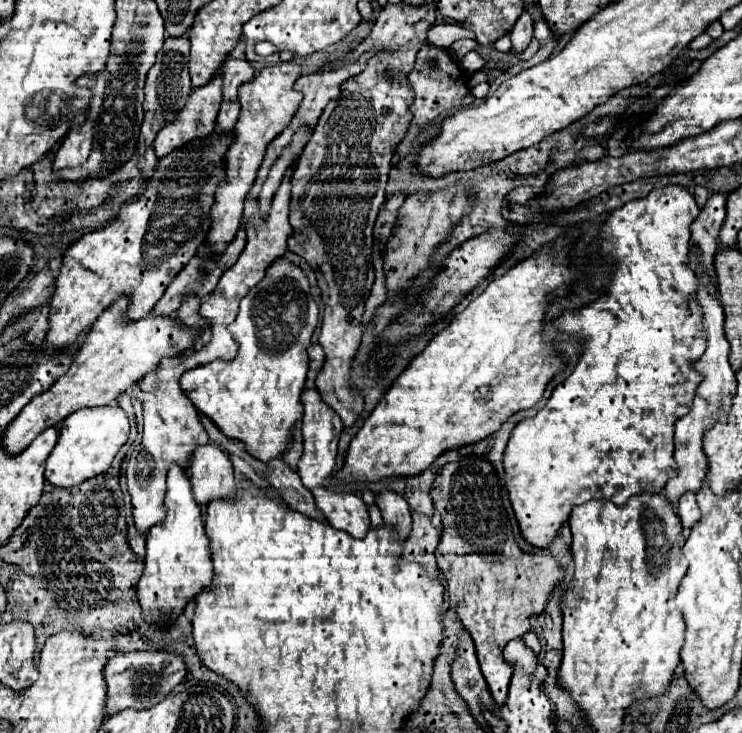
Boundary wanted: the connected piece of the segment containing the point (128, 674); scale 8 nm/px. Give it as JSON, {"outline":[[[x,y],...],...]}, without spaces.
{"outline":[[[134,651],[134,653],[116,653],[108,659],[104,667],[106,679],[106,717],[120,713],[120,709],[150,709],[160,703],[178,683],[186,677],[186,667],[180,655],[170,651]]]}

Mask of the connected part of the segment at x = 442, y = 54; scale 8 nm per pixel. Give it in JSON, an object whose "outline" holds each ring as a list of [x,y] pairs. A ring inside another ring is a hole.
{"outline":[[[428,43],[418,51],[416,65],[414,65],[412,73],[408,75],[408,83],[410,83],[410,87],[416,93],[416,99],[414,99],[414,103],[410,107],[410,111],[414,113],[414,119],[412,119],[412,125],[408,129],[406,139],[396,147],[396,153],[400,157],[404,157],[412,149],[412,139],[418,135],[418,131],[424,129],[426,125],[430,125],[432,121],[436,121],[438,115],[446,115],[452,109],[458,109],[458,107],[464,107],[464,105],[472,105],[474,103],[474,95],[470,95],[468,81],[464,79],[464,71],[450,57],[450,51],[438,49],[438,47],[428,45]]]}

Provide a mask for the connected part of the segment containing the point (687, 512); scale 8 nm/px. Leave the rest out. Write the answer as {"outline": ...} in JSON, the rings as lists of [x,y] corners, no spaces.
{"outline":[[[686,493],[686,495],[680,499],[678,517],[680,517],[684,529],[692,529],[692,527],[700,521],[700,509],[698,509],[696,495],[694,495],[694,493]]]}

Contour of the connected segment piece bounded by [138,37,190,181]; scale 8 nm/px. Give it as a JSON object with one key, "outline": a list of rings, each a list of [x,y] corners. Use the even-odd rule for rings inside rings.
{"outline":[[[168,37],[160,49],[160,53],[156,55],[156,63],[154,67],[148,71],[146,77],[146,97],[144,97],[144,123],[140,129],[140,137],[138,137],[138,169],[142,171],[144,181],[148,181],[148,177],[152,177],[154,169],[156,169],[156,161],[158,157],[154,155],[152,149],[152,141],[156,137],[156,133],[168,125],[168,121],[176,121],[176,109],[184,109],[184,101],[188,101],[188,93],[190,93],[190,75],[188,75],[188,59],[190,59],[190,41],[180,37]]]}

